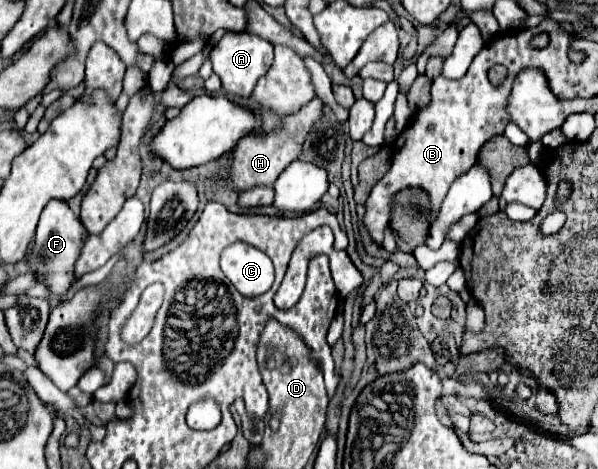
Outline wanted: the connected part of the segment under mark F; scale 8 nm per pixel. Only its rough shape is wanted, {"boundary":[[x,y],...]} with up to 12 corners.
{"boundary":[[48,202],[28,252],[50,286],[72,286],[86,228],[68,202]]}

